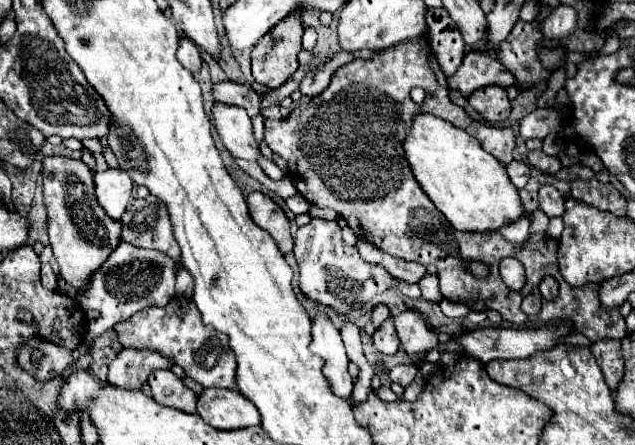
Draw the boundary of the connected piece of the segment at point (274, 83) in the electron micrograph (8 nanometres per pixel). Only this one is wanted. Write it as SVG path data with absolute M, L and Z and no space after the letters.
M290 16L274 26L258 44L252 48L252 76L258 84L276 90L298 70L298 52L302 50L304 28L298 16Z

